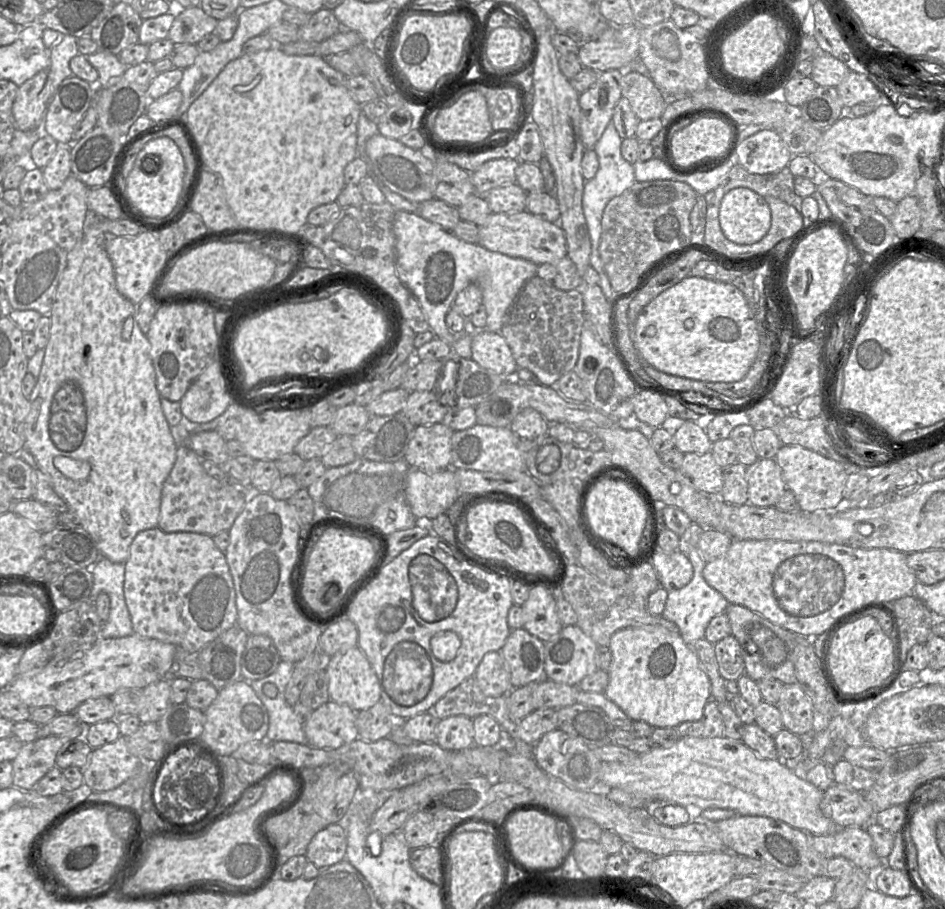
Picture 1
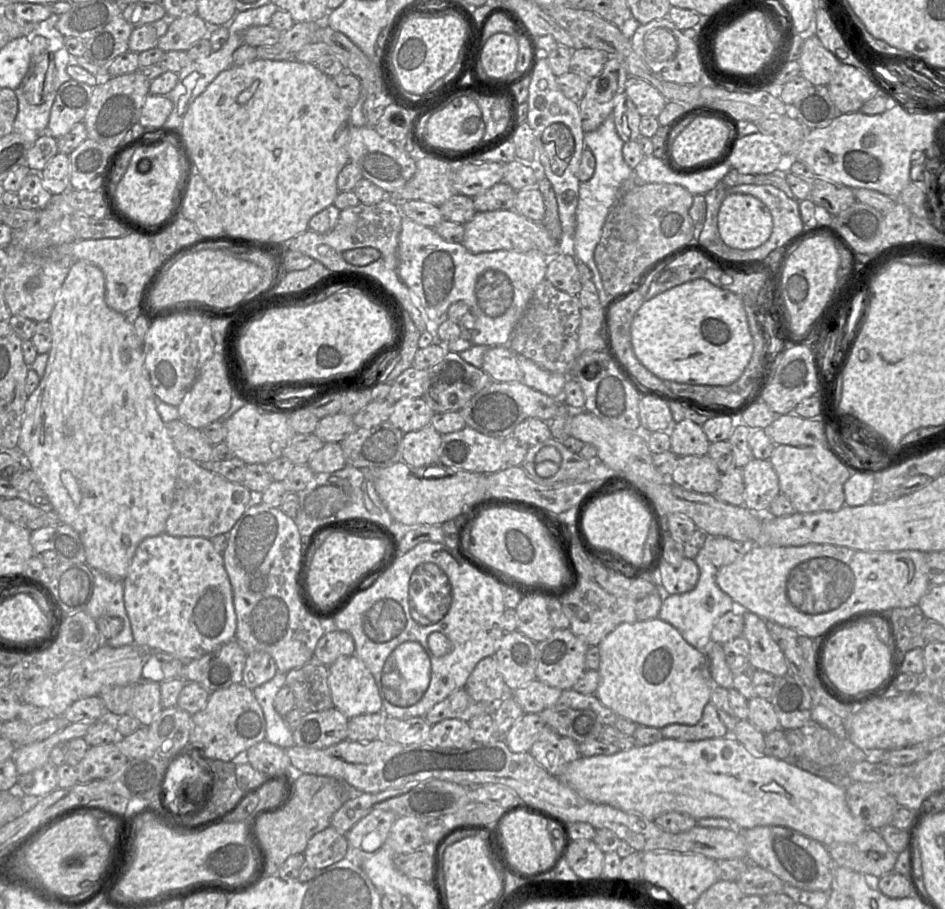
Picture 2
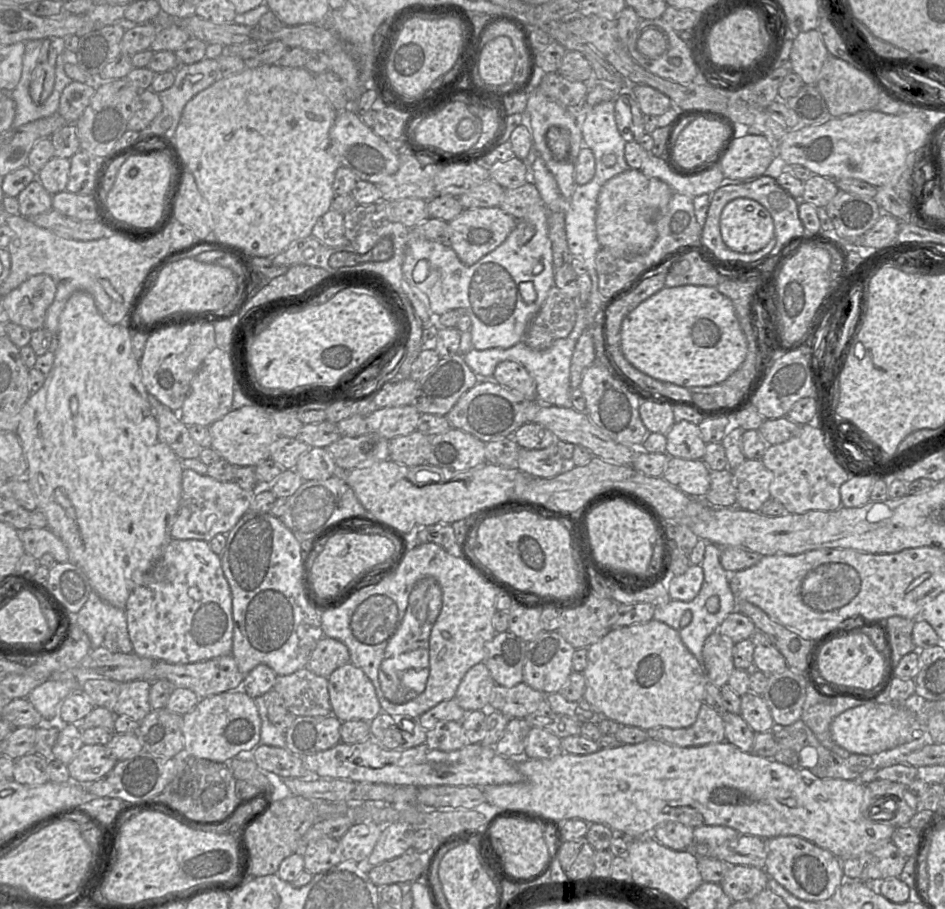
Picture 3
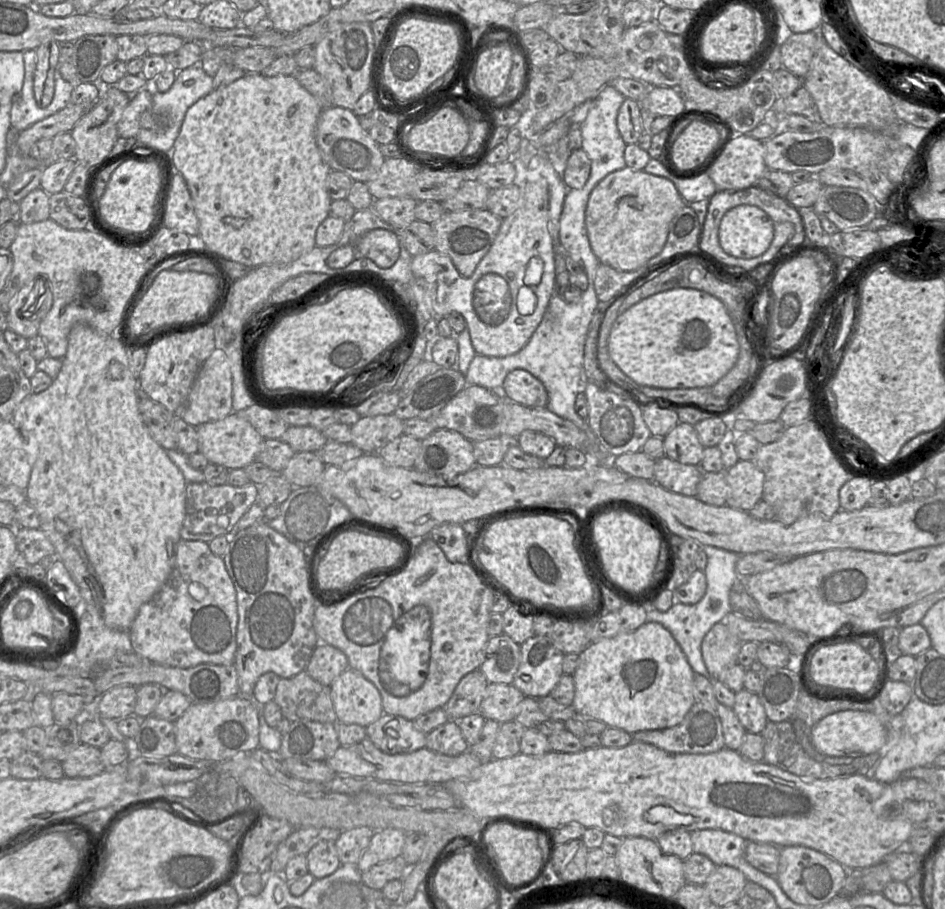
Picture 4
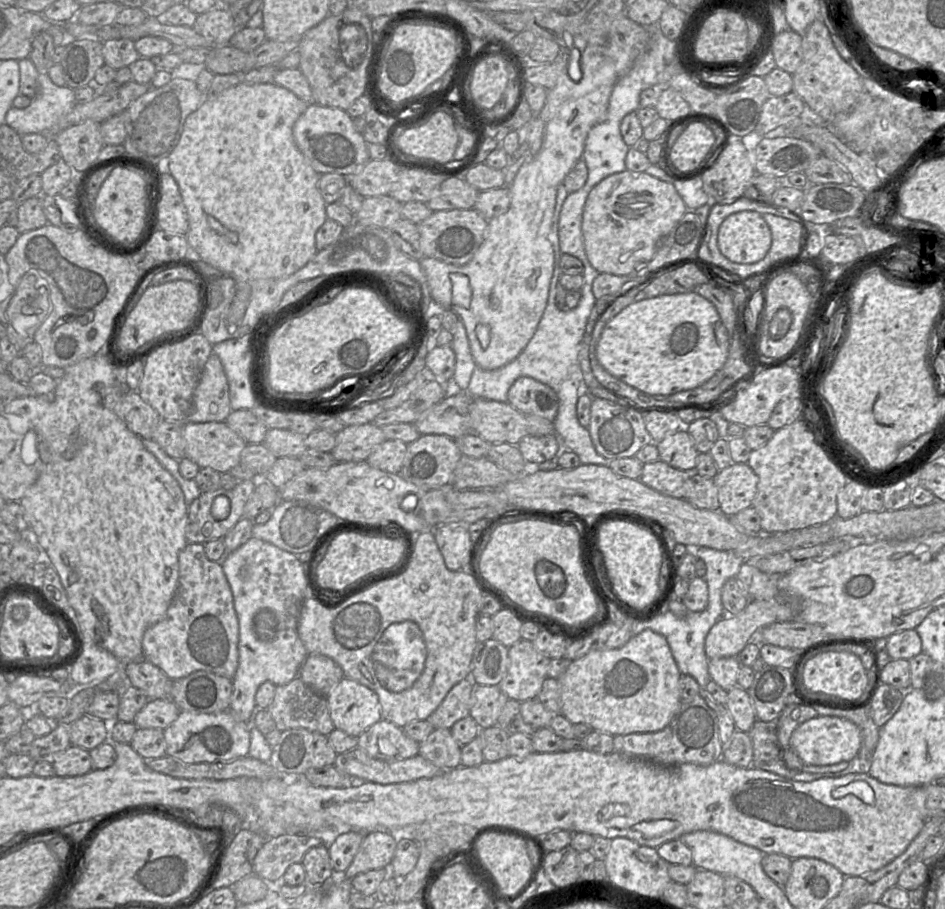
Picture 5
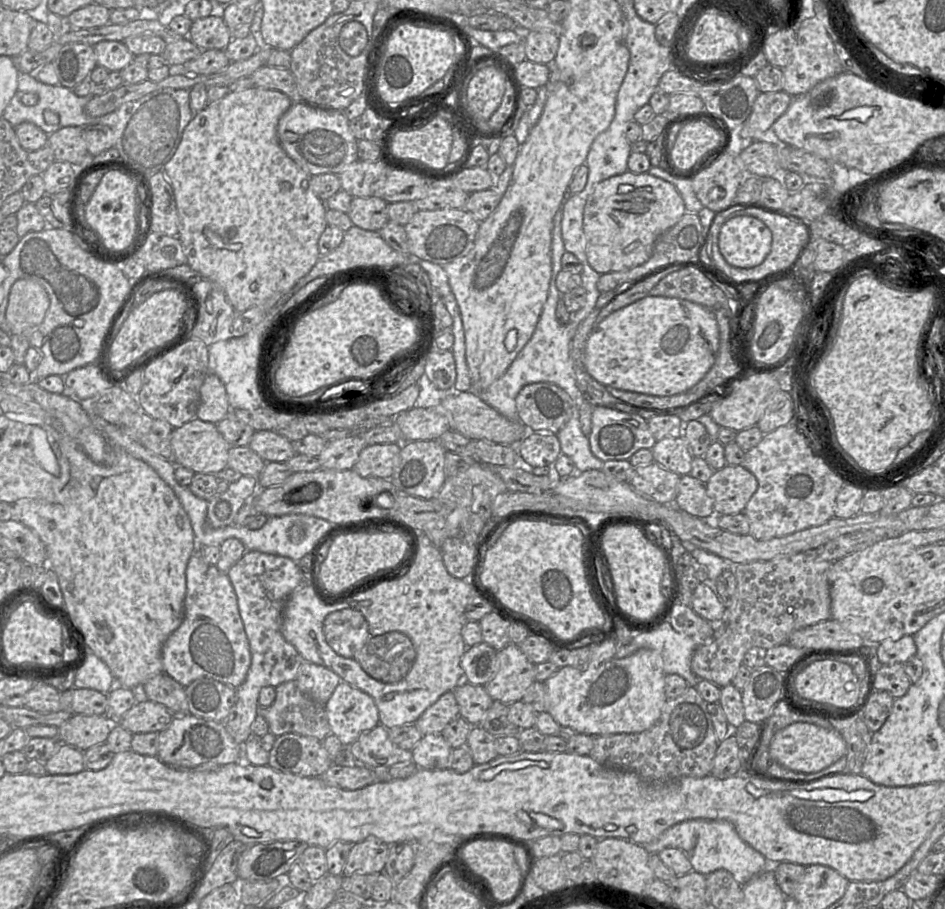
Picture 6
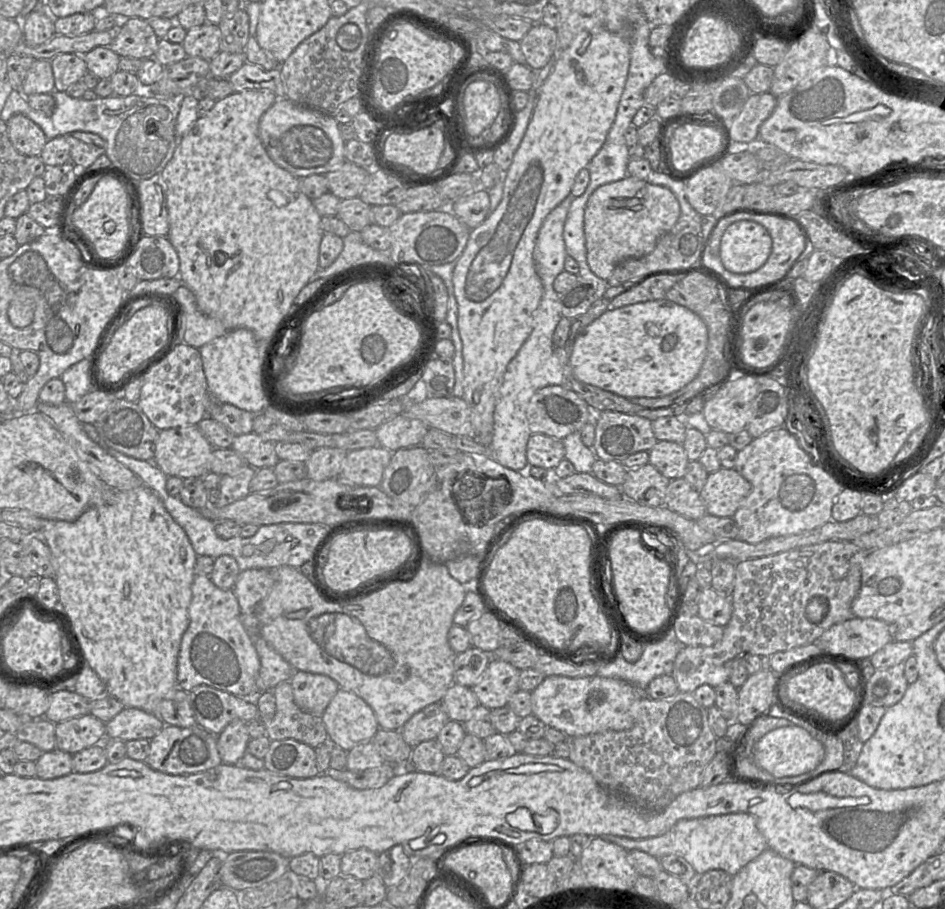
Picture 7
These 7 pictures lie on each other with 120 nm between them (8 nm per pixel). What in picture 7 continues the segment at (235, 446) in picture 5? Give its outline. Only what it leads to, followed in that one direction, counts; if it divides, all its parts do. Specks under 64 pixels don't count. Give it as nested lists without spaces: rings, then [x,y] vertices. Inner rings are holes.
[[[197,425],[159,431],[153,463],[168,477],[200,477],[210,472],[213,447]]]

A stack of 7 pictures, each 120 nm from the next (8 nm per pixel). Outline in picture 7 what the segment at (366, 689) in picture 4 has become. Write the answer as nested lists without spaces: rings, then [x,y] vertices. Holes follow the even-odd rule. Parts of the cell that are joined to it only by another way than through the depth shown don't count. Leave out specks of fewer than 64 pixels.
[[[340,688],[325,709],[322,720],[328,739],[346,752],[372,741],[380,729],[372,708],[362,698]]]

